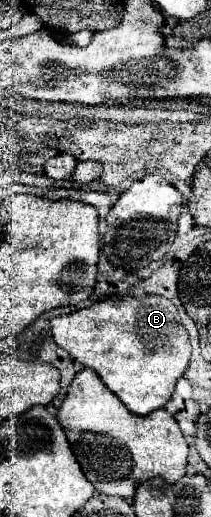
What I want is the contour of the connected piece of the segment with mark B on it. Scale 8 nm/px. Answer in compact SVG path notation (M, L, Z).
M147 294L141 298L107 296L103 300L97 300L89 308L81 308L53 318L51 332L55 342L63 346L73 356L73 360L77 360L81 366L93 368L99 374L99 378L105 382L105 386L111 388L133 414L139 416L145 416L167 404L167 400L173 394L175 382L185 374L191 356L189 334L181 324L179 310L171 300L157 294Z

